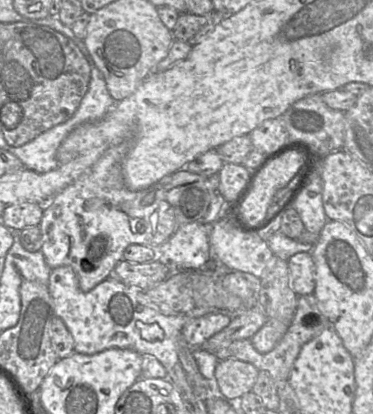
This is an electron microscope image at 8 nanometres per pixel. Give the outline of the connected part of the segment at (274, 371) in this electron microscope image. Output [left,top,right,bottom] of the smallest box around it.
[214,294,331,389]

